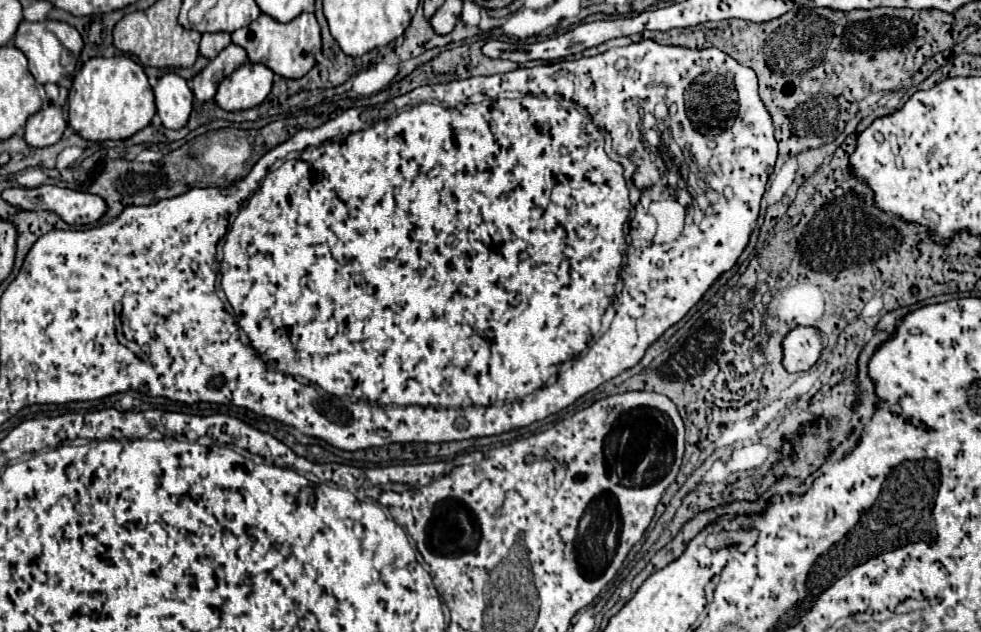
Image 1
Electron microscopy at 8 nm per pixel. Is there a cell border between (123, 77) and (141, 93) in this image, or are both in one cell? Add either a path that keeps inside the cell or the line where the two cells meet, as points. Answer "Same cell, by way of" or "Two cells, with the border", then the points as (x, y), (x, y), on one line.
Same cell, by way of (127, 90)

